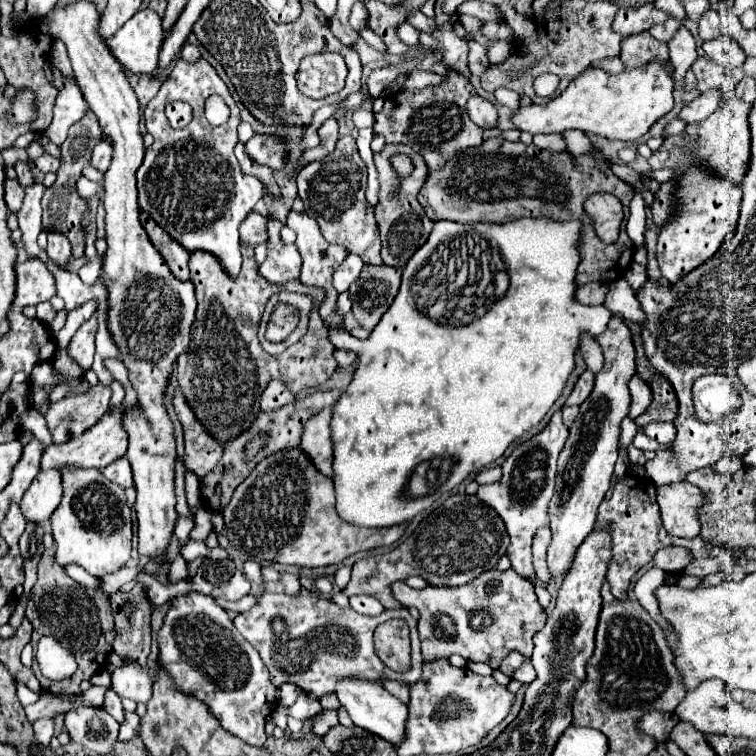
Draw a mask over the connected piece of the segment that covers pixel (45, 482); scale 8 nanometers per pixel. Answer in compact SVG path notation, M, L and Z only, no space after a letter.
M39 471L19 503L25 521L45 523L57 509L61 495L61 475L57 471Z

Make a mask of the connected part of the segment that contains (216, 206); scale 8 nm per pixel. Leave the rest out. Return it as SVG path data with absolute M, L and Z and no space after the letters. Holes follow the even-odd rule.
M179 59L169 79L161 85L159 93L145 109L145 125L155 143L147 147L143 165L137 171L141 209L147 211L155 223L161 225L187 251L211 251L231 277L239 275L241 269L239 225L263 197L261 181L251 175L243 175L233 153L239 123L239 107L217 71L205 59L195 63ZM211 95L221 95L231 109L229 121L221 127L213 127L203 113L205 101ZM173 101L185 101L193 109L193 121L183 129L173 129L165 117L165 105Z

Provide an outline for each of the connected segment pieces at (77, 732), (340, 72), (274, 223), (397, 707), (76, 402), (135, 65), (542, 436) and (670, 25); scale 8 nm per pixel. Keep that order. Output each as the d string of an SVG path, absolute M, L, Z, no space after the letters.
M73 707L65 715L65 729L73 741L99 755L109 755L119 735L119 723L101 707Z
M341 53L309 55L301 61L297 73L299 91L311 99L323 99L339 93L345 85L347 65Z
M277 219L269 221L269 253L267 259L259 265L259 273L271 283L285 283L293 277L299 277L301 257L295 245L283 245L279 231L283 223Z
M343 679L337 687L337 697L341 705L347 709L353 723L369 733L389 741L393 747L399 747L405 739L405 723L407 723L407 705L401 703L395 695L391 695L383 685L377 683L359 683L359 679Z
M99 383L81 395L73 393L61 401L49 403L45 421L51 431L53 445L67 443L69 439L79 437L91 429L109 409L109 399L109 387Z
M143 9L137 11L113 37L107 37L105 45L127 71L143 75L155 71L163 35L161 17L151 9Z
M555 411L543 431L539 431L535 437L517 445L511 451L511 455L501 465L503 477L491 485L481 485L477 491L477 497L483 503L487 503L489 507L493 507L505 521L507 533L511 537L511 545L509 545L507 553L511 557L513 569L527 579L531 579L535 575L533 563L531 563L533 535L541 525L549 525L547 523L547 503L553 495L557 457L567 441L567 435L569 435L569 431L561 421L561 411Z
M669 19L667 23L659 23L659 25L655 25L649 33L651 33L657 41L661 41L661 43L669 43L669 41L673 39L673 35L677 33L679 27L681 27L681 21L677 21L677 19Z

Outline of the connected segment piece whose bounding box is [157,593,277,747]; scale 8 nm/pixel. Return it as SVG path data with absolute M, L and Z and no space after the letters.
M187 593L175 597L157 633L157 643L159 643L157 661L167 671L167 675L173 679L173 683L181 693L203 701L225 731L233 733L247 745L263 747L267 739L265 721L273 713L273 707L277 703L277 687L271 683L269 671L261 661L257 649L245 637L241 637L233 621L211 597L203 593Z

